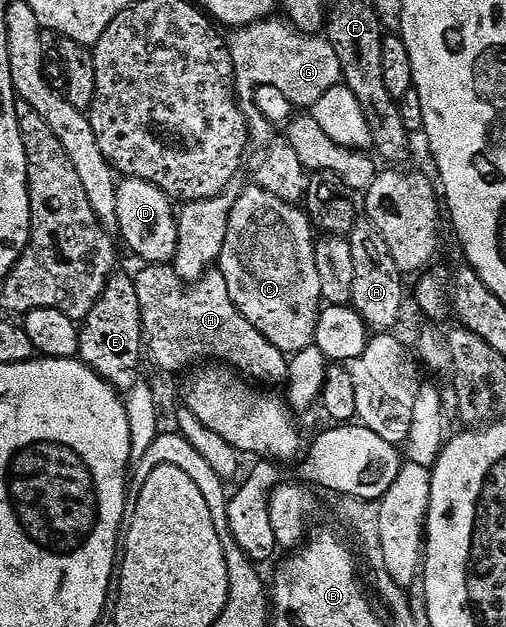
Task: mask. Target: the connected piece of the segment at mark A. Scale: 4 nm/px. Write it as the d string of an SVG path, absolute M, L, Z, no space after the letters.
M367 220L357 221L347 239L350 244L350 256L354 256L354 288L350 305L362 316L369 331L391 331L392 325L400 318L400 309L404 306L405 279L402 272L398 264L394 264L394 256L390 256L390 247L374 223Z

